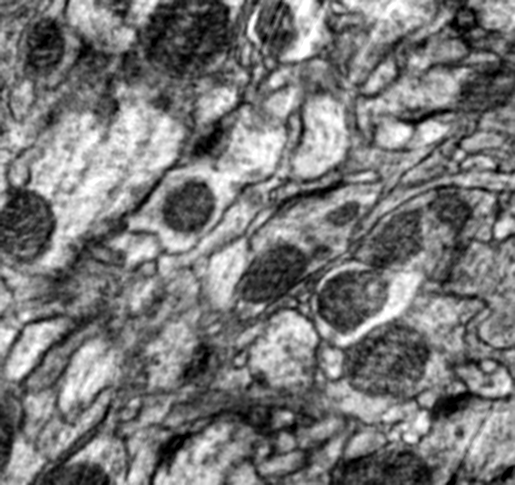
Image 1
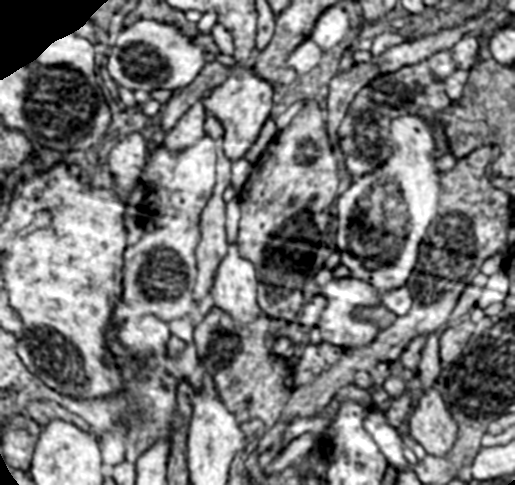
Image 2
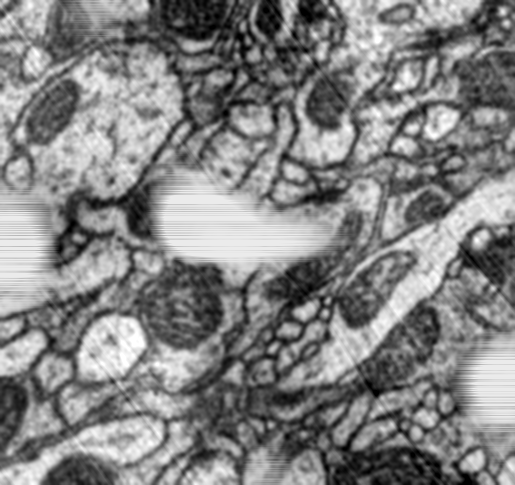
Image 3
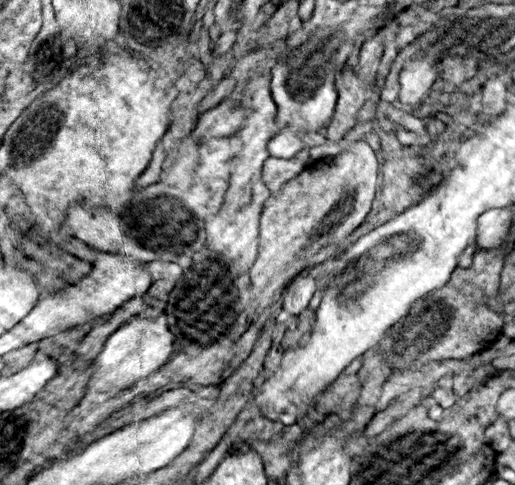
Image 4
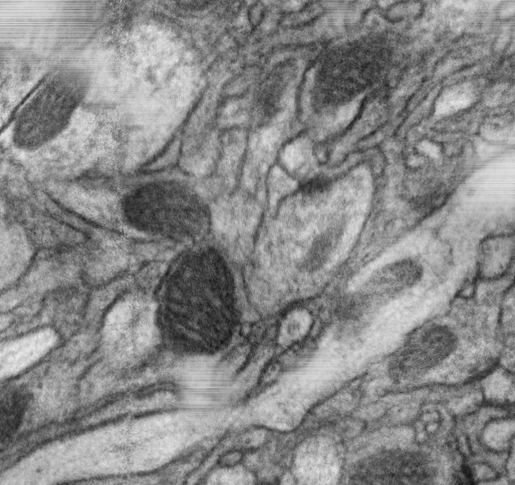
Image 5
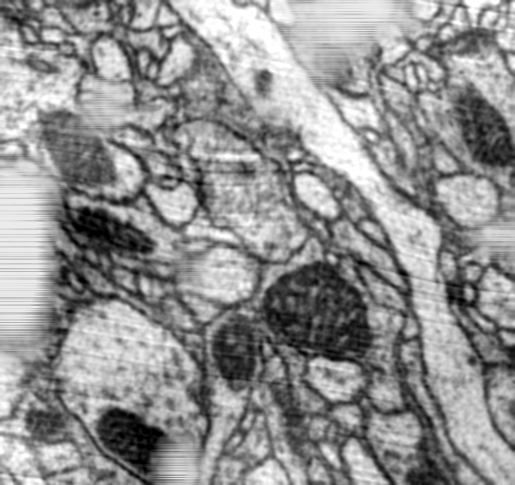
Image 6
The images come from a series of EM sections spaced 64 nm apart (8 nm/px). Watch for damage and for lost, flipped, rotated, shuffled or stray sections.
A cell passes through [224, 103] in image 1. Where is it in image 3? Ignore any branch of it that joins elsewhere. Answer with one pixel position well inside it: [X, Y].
[220, 79]

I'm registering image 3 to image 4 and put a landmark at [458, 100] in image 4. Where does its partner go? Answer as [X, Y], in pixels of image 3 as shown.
[482, 136]

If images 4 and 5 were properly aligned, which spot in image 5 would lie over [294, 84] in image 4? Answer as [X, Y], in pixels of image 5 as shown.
[323, 92]

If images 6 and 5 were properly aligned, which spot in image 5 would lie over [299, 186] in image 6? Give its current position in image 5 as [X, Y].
[299, 312]

